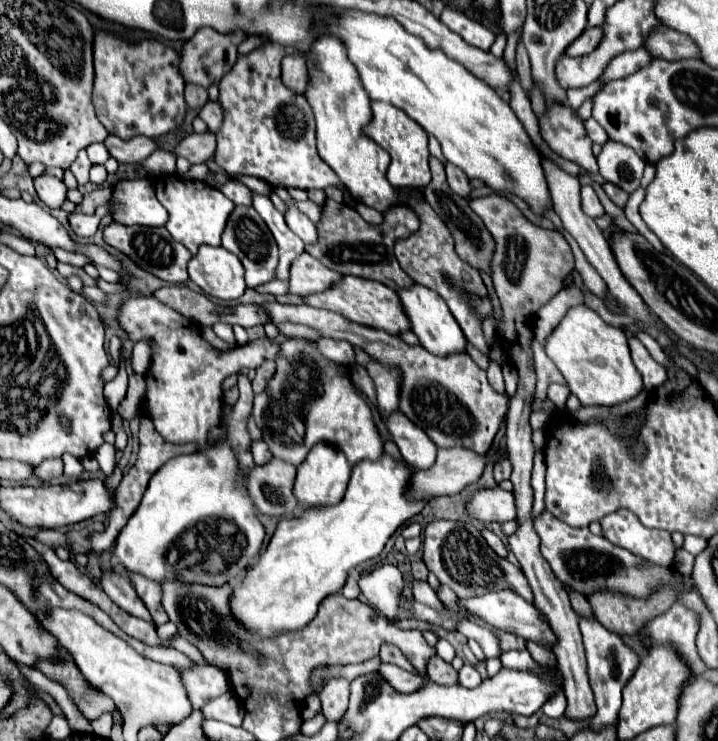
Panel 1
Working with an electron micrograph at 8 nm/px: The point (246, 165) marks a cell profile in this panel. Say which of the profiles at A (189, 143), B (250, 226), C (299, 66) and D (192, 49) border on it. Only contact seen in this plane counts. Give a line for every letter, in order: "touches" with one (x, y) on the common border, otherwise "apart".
A: touches (216, 144)
B: apart
C: touches (281, 78)
D: touches (229, 70)

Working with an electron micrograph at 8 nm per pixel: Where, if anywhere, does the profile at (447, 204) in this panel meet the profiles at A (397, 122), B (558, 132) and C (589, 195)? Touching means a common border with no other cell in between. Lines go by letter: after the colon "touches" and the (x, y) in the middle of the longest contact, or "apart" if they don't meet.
A: touches (430, 172)
B: apart
C: apart

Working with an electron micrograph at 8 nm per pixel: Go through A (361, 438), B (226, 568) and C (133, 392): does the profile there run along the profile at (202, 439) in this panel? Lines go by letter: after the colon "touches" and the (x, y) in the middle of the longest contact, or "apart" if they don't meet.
A: touches (279, 352)
B: touches (211, 448)
C: touches (144, 393)

